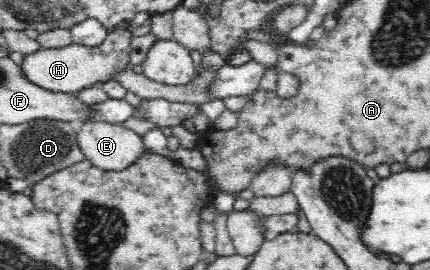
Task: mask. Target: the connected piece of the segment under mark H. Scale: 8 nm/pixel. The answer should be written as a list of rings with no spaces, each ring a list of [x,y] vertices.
[[[133,23],[128,26],[116,27],[109,31],[106,40],[101,45],[88,47],[72,43],[64,48],[45,48],[24,56],[20,69],[26,80],[50,92],[76,94],[82,89],[95,85],[97,82],[110,81],[112,74],[128,67],[130,54],[131,31]]]

